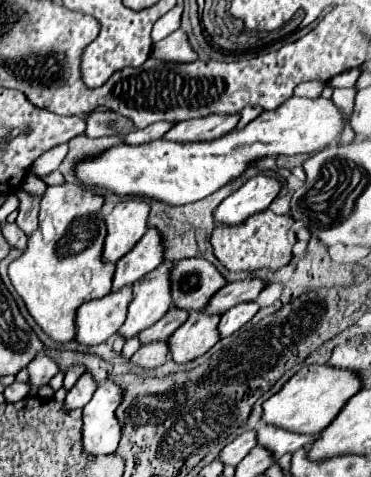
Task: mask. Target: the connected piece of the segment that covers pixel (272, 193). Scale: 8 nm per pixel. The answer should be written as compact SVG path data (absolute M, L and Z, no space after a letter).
M256 175L216 207L214 223L218 227L240 225L250 215L268 209L268 205L274 201L278 191L280 191L280 183L276 179L268 175Z

